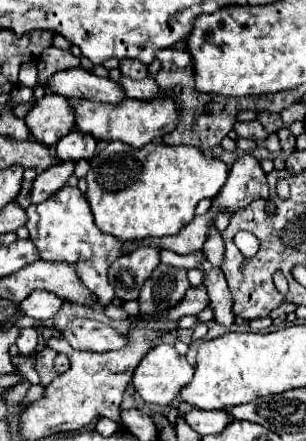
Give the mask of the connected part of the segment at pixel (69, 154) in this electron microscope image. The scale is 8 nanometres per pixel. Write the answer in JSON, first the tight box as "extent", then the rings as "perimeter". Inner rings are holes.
{"extent":[55,130,97,160],"perimeter":[[[73,130],[61,138],[55,148],[59,160],[91,160],[97,148],[97,140],[91,138],[91,134],[79,134],[79,130]]]}

